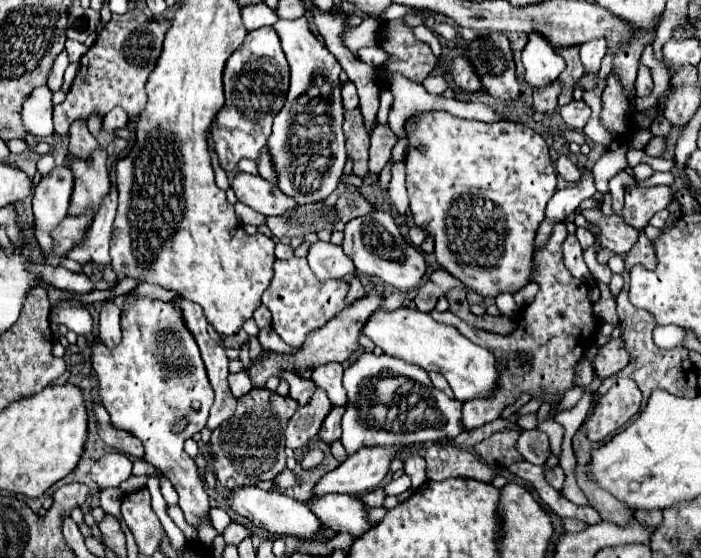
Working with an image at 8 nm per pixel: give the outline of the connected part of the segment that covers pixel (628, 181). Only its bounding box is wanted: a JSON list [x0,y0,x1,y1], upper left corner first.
[609,170,637,214]

